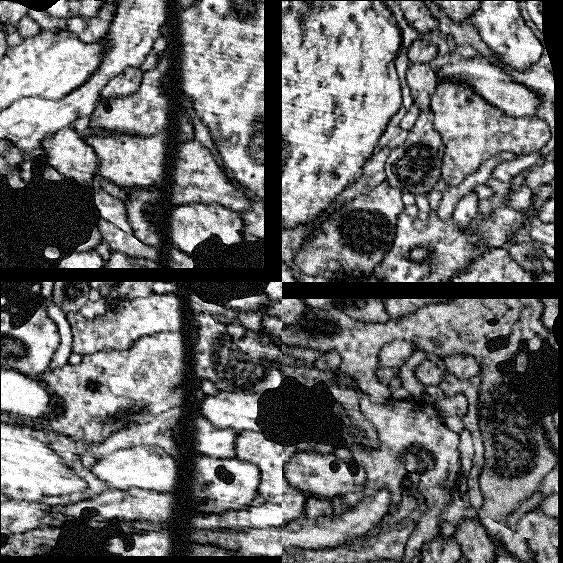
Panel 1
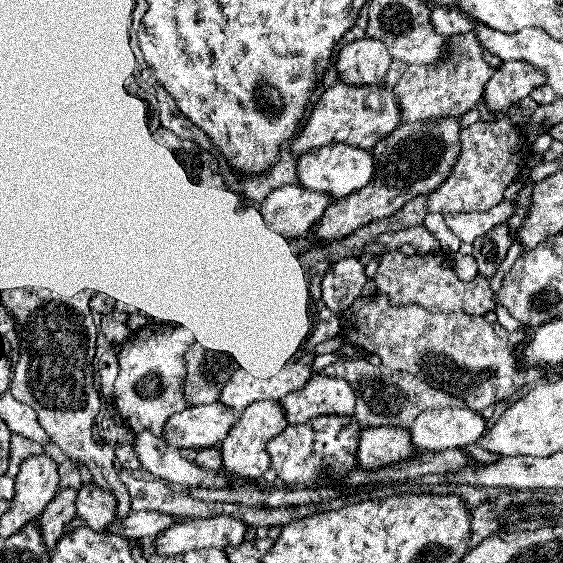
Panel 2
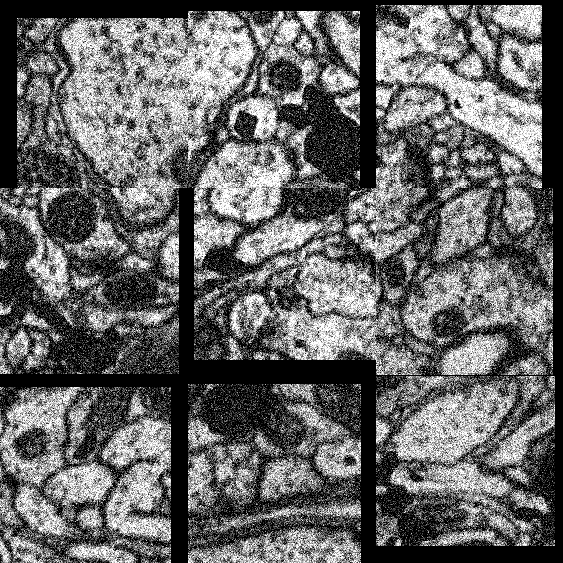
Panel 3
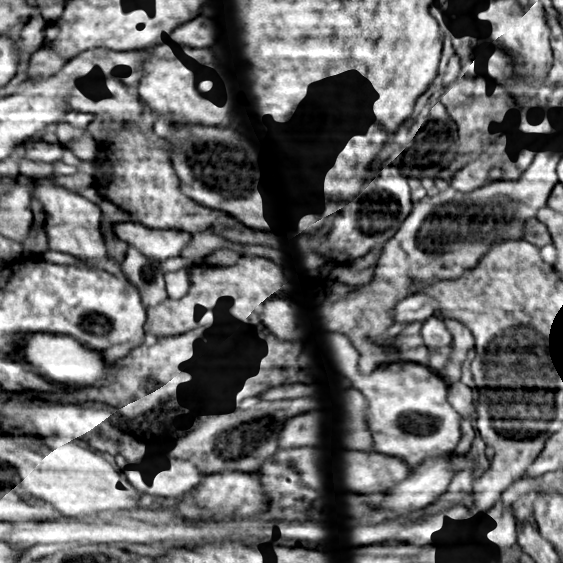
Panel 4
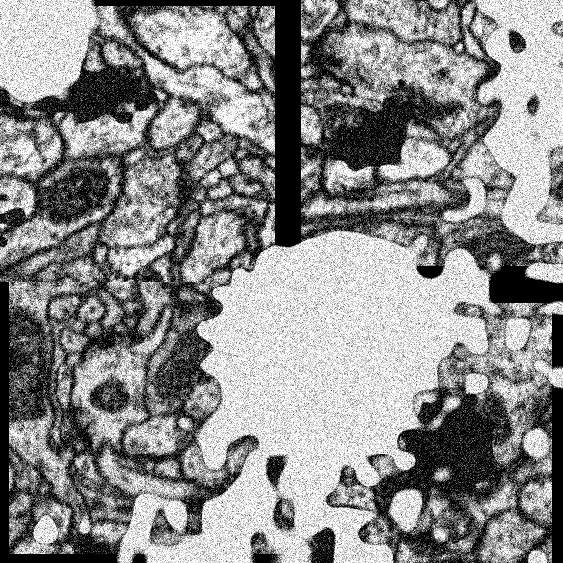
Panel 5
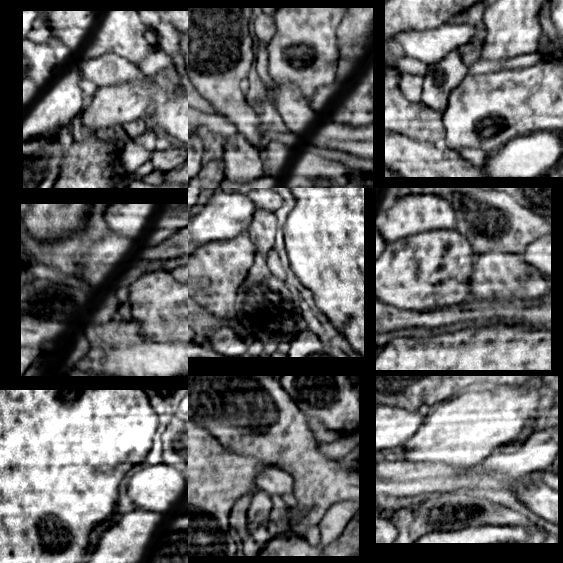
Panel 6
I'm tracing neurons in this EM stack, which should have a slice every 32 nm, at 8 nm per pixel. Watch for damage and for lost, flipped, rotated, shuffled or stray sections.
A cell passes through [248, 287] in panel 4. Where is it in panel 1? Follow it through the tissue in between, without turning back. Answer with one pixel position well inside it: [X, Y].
[127, 320]

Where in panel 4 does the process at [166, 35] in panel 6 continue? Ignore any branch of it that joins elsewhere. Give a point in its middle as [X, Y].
[32, 36]

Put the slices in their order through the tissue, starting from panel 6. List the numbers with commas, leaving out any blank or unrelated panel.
6, 4, 3, 2, 5, 1

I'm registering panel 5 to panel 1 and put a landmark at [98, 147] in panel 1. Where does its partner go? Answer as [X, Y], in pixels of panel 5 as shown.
[143, 119]

